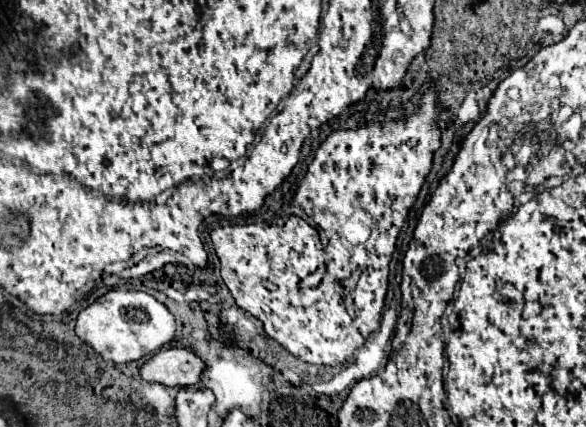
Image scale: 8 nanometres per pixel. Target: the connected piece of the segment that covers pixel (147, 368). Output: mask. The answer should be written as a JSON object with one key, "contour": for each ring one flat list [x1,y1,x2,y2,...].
{"contour":[[164,348,146,360,140,368,140,376,146,382,158,382,164,386,192,386,200,380,204,362,186,348]]}

